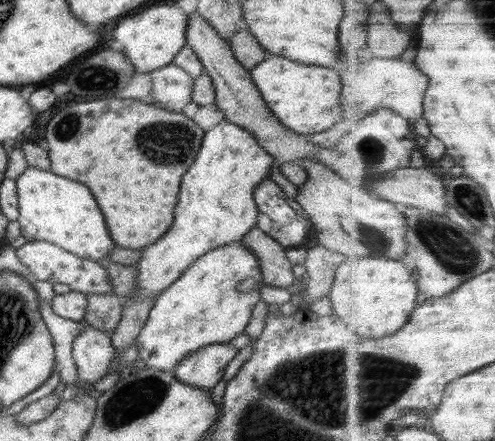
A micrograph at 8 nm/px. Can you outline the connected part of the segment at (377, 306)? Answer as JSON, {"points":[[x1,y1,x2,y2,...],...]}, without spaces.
{"points":[[360,257,359,260,351,258,342,262,335,271,334,281,328,294,331,299,334,313,341,318,342,324,351,326,351,332,360,326,361,334,369,338,381,338,389,334,398,333,409,324,413,312,418,307,420,284,417,271,407,267,401,260,391,258]]}

